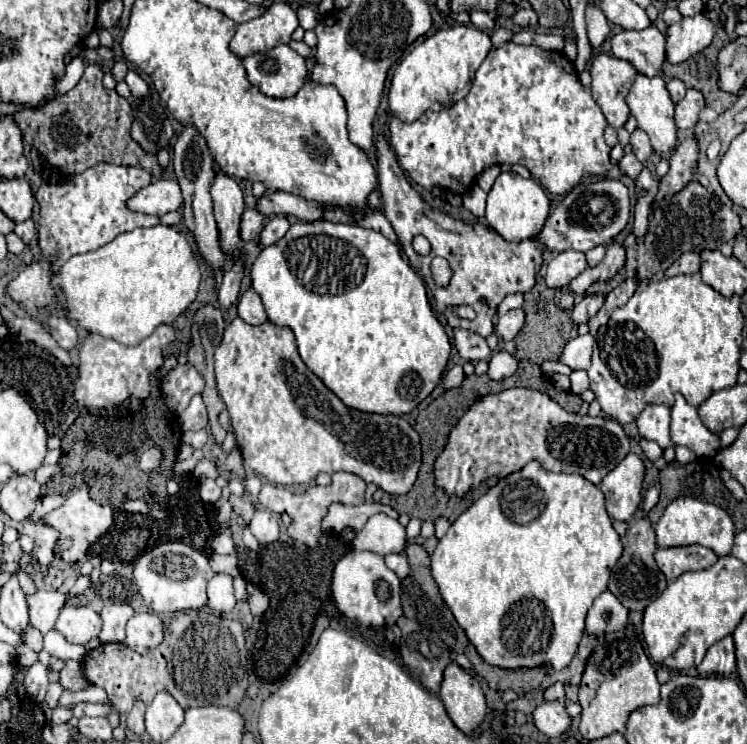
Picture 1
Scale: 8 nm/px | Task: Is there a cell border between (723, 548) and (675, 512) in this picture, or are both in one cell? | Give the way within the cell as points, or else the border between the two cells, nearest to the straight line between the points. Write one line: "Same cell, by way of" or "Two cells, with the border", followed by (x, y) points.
Same cell, by way of (705, 541), (690, 519)

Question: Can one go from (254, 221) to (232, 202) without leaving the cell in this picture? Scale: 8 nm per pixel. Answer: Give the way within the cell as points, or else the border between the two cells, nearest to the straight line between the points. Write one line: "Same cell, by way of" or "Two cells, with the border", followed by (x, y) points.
Two cells, with the border (242, 244), (241, 237), (239, 236), (239, 228), (241, 225), (241, 216), (243, 215), (244, 209), (246, 209), (247, 205)

